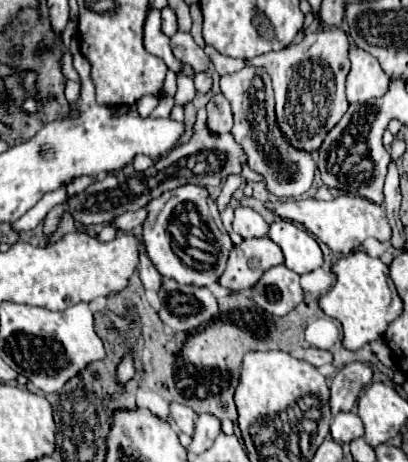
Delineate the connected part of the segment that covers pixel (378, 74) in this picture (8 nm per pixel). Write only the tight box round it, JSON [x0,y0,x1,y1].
[346,47,390,103]

